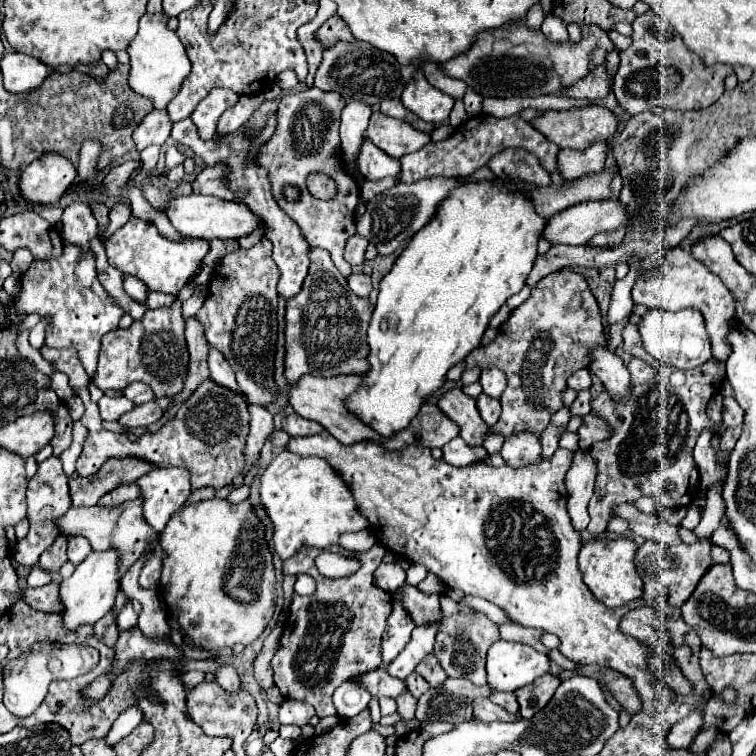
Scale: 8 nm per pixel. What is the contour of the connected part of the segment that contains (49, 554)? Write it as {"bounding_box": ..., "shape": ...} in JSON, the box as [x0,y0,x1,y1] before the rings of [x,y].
{"bounding_box":[39,538,67,572],"shape":[[[57,538],[57,540],[51,544],[51,548],[47,548],[47,550],[43,552],[39,566],[41,566],[43,570],[47,570],[47,572],[57,572],[57,570],[63,566],[63,562],[67,562],[67,560],[65,560],[65,550],[67,550],[65,538]]]}

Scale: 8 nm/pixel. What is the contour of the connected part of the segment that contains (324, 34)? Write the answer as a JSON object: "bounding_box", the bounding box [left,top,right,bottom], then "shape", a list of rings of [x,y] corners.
{"bounding_box":[317,14,353,46],"shape":[[[335,14],[331,16],[317,32],[317,38],[321,40],[323,46],[331,46],[335,44],[337,40],[345,40],[345,42],[353,42],[353,36],[351,36],[351,30],[347,28],[347,24]]]}

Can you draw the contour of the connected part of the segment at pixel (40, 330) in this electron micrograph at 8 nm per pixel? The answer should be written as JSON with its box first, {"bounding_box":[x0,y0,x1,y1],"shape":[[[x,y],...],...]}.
{"bounding_box":[29,320,49,348],"shape":[[[39,320],[39,324],[29,332],[29,342],[33,348],[41,348],[43,346],[43,340],[45,340],[45,328],[47,328],[49,322],[45,320]]]}

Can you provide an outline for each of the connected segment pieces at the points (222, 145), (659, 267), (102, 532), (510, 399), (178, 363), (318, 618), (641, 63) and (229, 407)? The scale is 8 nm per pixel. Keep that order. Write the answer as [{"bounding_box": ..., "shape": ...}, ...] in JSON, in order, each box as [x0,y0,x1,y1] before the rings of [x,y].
[{"bounding_box":[171,118,309,298],"shape":[[[185,118],[185,120],[173,122],[171,136],[177,142],[189,146],[197,156],[201,156],[207,162],[207,166],[217,166],[217,164],[227,166],[227,170],[229,170],[227,188],[233,190],[233,194],[235,194],[233,202],[243,202],[245,206],[251,206],[251,210],[255,210],[255,214],[259,214],[259,220],[263,222],[263,226],[267,226],[267,234],[265,236],[273,242],[273,260],[275,260],[275,264],[281,270],[277,292],[283,298],[291,298],[295,294],[299,294],[301,284],[303,284],[303,280],[307,276],[307,268],[309,268],[309,258],[307,258],[309,244],[303,238],[299,226],[295,226],[295,222],[291,222],[291,218],[287,218],[287,214],[283,214],[283,210],[277,206],[275,198],[271,196],[271,188],[269,188],[269,182],[267,182],[267,172],[263,168],[259,170],[255,158],[247,160],[247,150],[251,146],[251,142],[245,138],[245,134],[243,132],[233,132],[233,134],[225,136],[219,144],[213,142],[213,140],[203,142],[197,136],[197,128],[191,122],[191,118]]]},{"bounding_box":[633,248,735,360],"shape":[[[671,248],[665,256],[653,262],[643,274],[639,274],[633,286],[633,302],[645,304],[647,308],[662,308],[665,310],[683,310],[683,308],[697,308],[703,318],[711,338],[711,348],[717,360],[727,360],[731,354],[731,346],[727,342],[729,322],[735,318],[735,300],[731,292],[723,286],[715,274],[711,274],[699,260],[695,260],[689,252],[681,248]]]},{"bounding_box":[55,498,159,576],"shape":[[[141,498],[133,500],[133,502],[125,502],[119,508],[103,508],[103,506],[91,506],[91,508],[75,508],[71,506],[63,518],[55,520],[55,526],[59,530],[59,534],[63,536],[83,536],[89,540],[89,544],[93,546],[95,552],[103,552],[103,550],[117,550],[119,552],[119,576],[123,576],[131,564],[135,560],[139,560],[139,556],[143,554],[143,550],[147,548],[147,544],[155,542],[155,538],[159,536],[145,520],[141,514]]]},{"bounding_box":[465,270,605,438],"shape":[[[559,270],[559,272],[553,272],[553,274],[545,276],[543,280],[539,280],[539,284],[531,290],[531,296],[521,306],[517,306],[511,312],[509,320],[499,328],[495,342],[473,350],[465,360],[465,370],[473,368],[473,366],[499,368],[505,372],[505,376],[509,380],[503,396],[501,396],[501,406],[503,406],[501,418],[495,426],[489,428],[489,432],[499,434],[503,438],[519,434],[519,432],[533,432],[533,434],[541,436],[541,432],[547,428],[547,422],[551,420],[551,416],[563,408],[561,394],[567,388],[567,378],[575,370],[589,366],[589,362],[591,362],[589,350],[591,350],[591,346],[595,346],[599,342],[605,342],[603,318],[601,318],[599,306],[595,302],[595,296],[589,290],[587,280],[573,270]]]},{"bounding_box":[93,302,189,398],"shape":[[[181,302],[159,310],[147,310],[141,320],[135,320],[129,328],[117,328],[103,336],[99,366],[93,382],[101,390],[123,392],[131,382],[141,380],[153,392],[155,398],[173,398],[183,390],[183,378],[187,378],[189,352],[183,336],[185,318],[181,314]]]},{"bounding_box":[271,544,391,716],"shape":[[[375,544],[369,552],[363,552],[363,558],[359,558],[361,568],[357,574],[351,574],[345,580],[329,580],[323,576],[317,576],[317,592],[311,596],[293,596],[291,604],[291,630],[283,632],[281,646],[275,652],[271,666],[275,672],[275,684],[281,690],[283,698],[289,700],[301,700],[315,706],[317,716],[337,716],[337,710],[333,706],[333,692],[337,686],[347,682],[349,678],[357,674],[371,672],[381,666],[379,662],[379,642],[385,630],[385,622],[391,614],[391,594],[385,590],[379,590],[373,584],[373,572],[381,564],[385,550],[383,546]]]},{"bounding_box":[613,10,733,116],"shape":[[[649,10],[637,16],[633,22],[633,44],[621,52],[621,66],[613,82],[613,92],[615,92],[619,106],[631,116],[641,114],[645,110],[653,110],[653,108],[673,108],[673,110],[695,108],[699,110],[719,100],[719,96],[723,94],[723,80],[731,72],[733,72],[731,66],[703,66],[703,60],[683,46],[681,36],[673,32],[673,26],[669,24],[669,20],[663,16],[655,16]]]},{"bounding_box":[41,346,249,490],"shape":[[[43,346],[41,354],[47,362],[51,362],[51,366],[55,366],[55,370],[65,372],[69,376],[71,388],[79,390],[79,398],[83,400],[83,404],[87,408],[81,422],[89,428],[89,438],[85,440],[83,454],[77,462],[79,476],[95,474],[103,466],[103,462],[107,462],[109,458],[127,458],[127,456],[145,460],[159,468],[167,468],[167,466],[187,468],[191,474],[191,490],[199,490],[205,486],[213,486],[217,490],[217,488],[229,486],[233,482],[233,478],[241,474],[241,468],[245,462],[243,448],[245,448],[245,438],[249,432],[247,400],[241,394],[231,392],[223,386],[217,386],[211,380],[205,380],[191,394],[191,398],[179,408],[177,416],[173,420],[169,420],[159,432],[145,434],[137,442],[131,442],[127,438],[127,434],[115,434],[115,432],[109,432],[103,428],[103,420],[97,412],[99,408],[95,402],[91,402],[89,390],[87,390],[87,384],[91,382],[91,378],[83,370],[81,360],[73,348],[53,350],[53,348]]]}]

